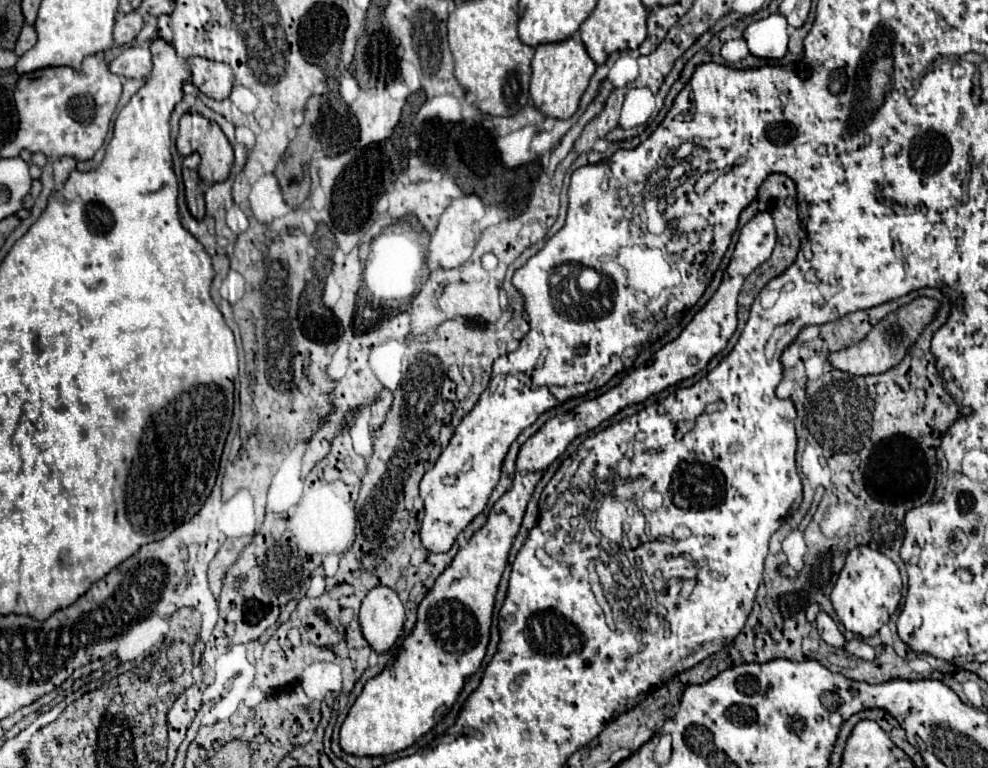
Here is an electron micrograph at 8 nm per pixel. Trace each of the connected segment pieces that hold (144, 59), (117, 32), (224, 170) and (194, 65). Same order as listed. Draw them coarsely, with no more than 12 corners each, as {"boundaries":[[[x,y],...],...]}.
{"boundaries":[[[130,46],[110,62],[110,72],[146,78],[152,72],[148,48]],[[138,12],[124,14],[114,24],[114,46],[134,42],[144,26]],[[198,112],[180,118],[176,146],[202,156],[198,174],[228,178],[234,150],[216,122]],[[194,56],[192,84],[214,100],[230,96],[228,64]]]}

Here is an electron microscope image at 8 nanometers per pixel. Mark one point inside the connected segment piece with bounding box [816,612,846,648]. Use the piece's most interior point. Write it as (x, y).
(829, 632)

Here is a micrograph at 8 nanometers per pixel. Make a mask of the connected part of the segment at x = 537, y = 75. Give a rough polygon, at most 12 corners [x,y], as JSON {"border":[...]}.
{"border":[[582,40],[538,44],[530,98],[570,118],[596,70]]}

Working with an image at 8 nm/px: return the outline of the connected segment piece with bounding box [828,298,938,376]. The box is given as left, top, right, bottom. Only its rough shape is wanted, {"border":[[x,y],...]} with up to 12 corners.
{"border":[[914,298],[828,362],[860,376],[886,372],[930,324],[936,300]]}

